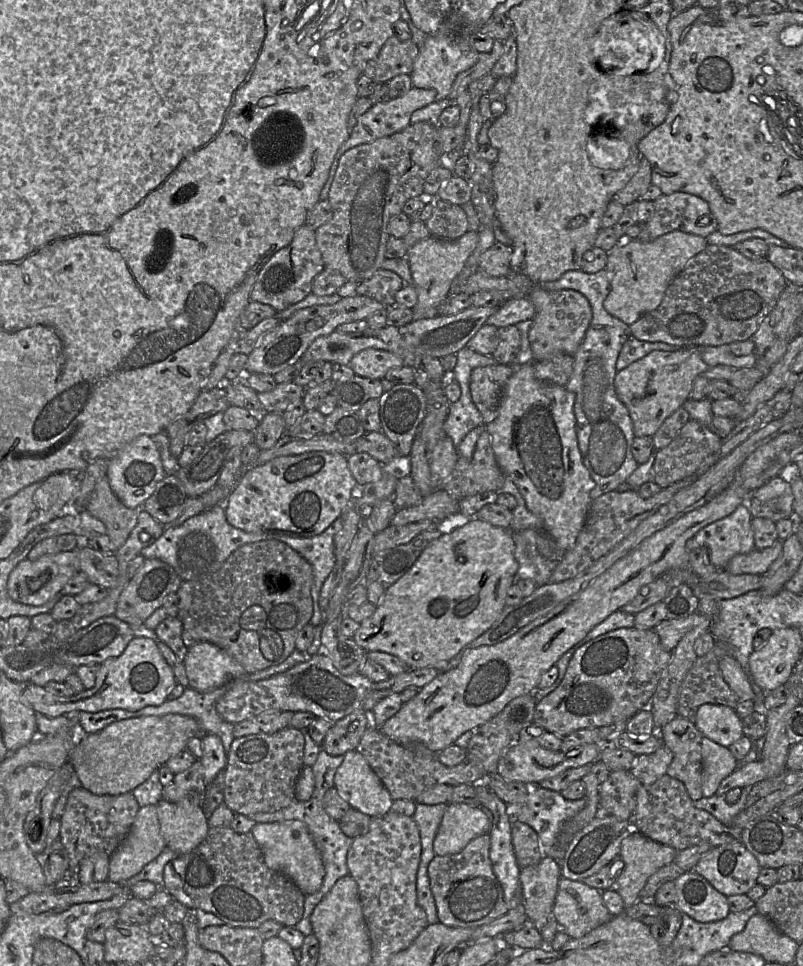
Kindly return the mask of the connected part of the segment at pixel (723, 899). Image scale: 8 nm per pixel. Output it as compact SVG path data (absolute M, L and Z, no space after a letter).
M694 871L674 880L677 892L675 908L699 923L723 920L730 913L727 897Z

